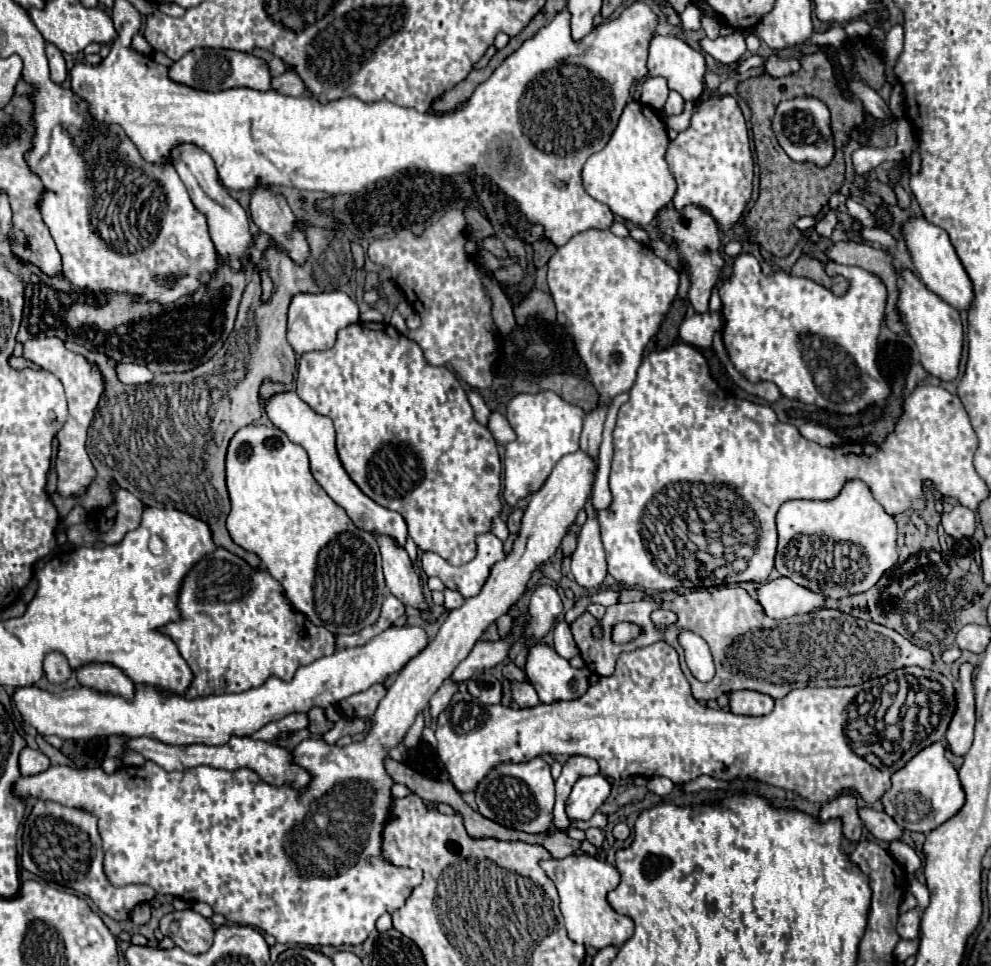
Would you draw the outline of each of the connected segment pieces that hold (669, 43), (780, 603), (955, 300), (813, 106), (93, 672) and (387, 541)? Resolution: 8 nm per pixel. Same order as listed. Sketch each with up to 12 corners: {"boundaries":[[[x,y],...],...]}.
{"boundaries":[[[682,38],[650,40],[650,76],[684,100],[702,96],[706,60]],[[778,578],[760,584],[758,602],[770,618],[808,614],[826,596]],[[924,216],[902,226],[920,280],[956,310],[972,282],[948,232]],[[778,104],[772,130],[796,162],[824,168],[834,156],[826,104]],[[84,664],[82,686],[130,700],[134,682],[112,664]],[[374,534],[390,592],[426,608],[418,572],[392,536]]]}

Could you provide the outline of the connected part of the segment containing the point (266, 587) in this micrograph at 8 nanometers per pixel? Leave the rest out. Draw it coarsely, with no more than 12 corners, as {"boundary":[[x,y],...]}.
{"boundary":[[218,548],[162,632],[190,700],[244,692],[336,650],[264,566]]}

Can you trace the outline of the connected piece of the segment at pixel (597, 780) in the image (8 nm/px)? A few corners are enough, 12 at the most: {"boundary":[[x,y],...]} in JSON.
{"boundary":[[602,774],[580,778],[566,800],[568,818],[590,820],[610,794]]}

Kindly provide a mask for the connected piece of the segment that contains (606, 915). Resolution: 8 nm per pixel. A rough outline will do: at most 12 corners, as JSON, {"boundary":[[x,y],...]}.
{"boundary":[[588,854],[540,866],[570,940],[602,950],[634,934],[606,894],[614,866]]}

